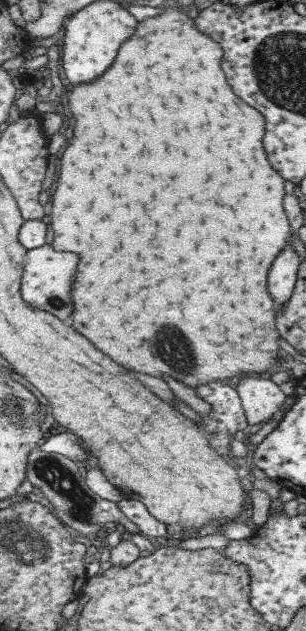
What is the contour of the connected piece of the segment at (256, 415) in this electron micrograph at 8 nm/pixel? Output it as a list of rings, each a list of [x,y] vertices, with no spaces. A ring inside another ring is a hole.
[[[241,375],[235,390],[238,393],[249,429],[257,428],[271,419],[285,399],[276,383],[269,379]]]

